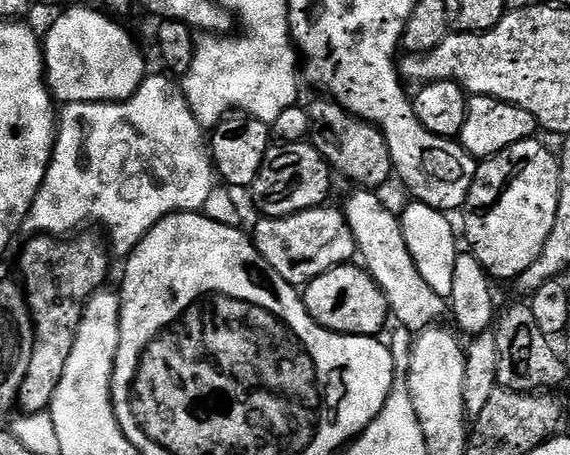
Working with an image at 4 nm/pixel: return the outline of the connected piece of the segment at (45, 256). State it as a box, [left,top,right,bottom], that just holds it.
[19,234,110,414]

